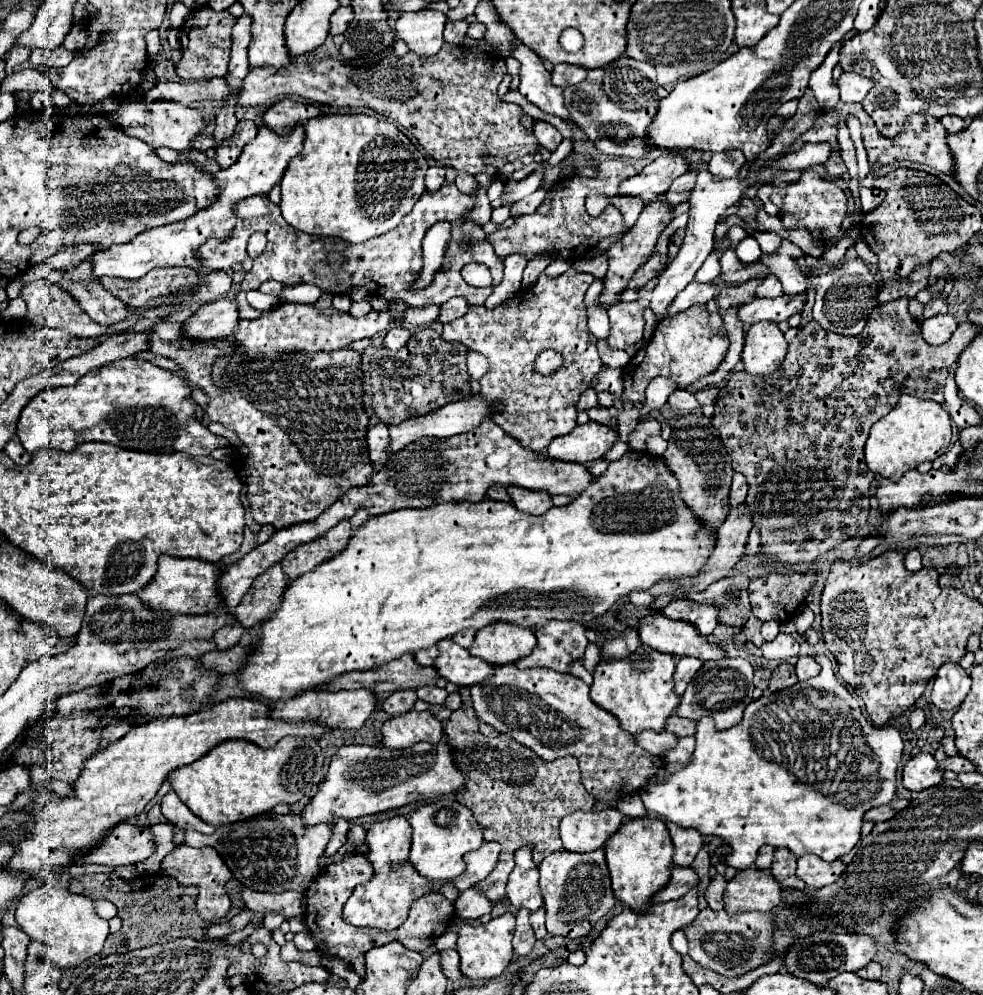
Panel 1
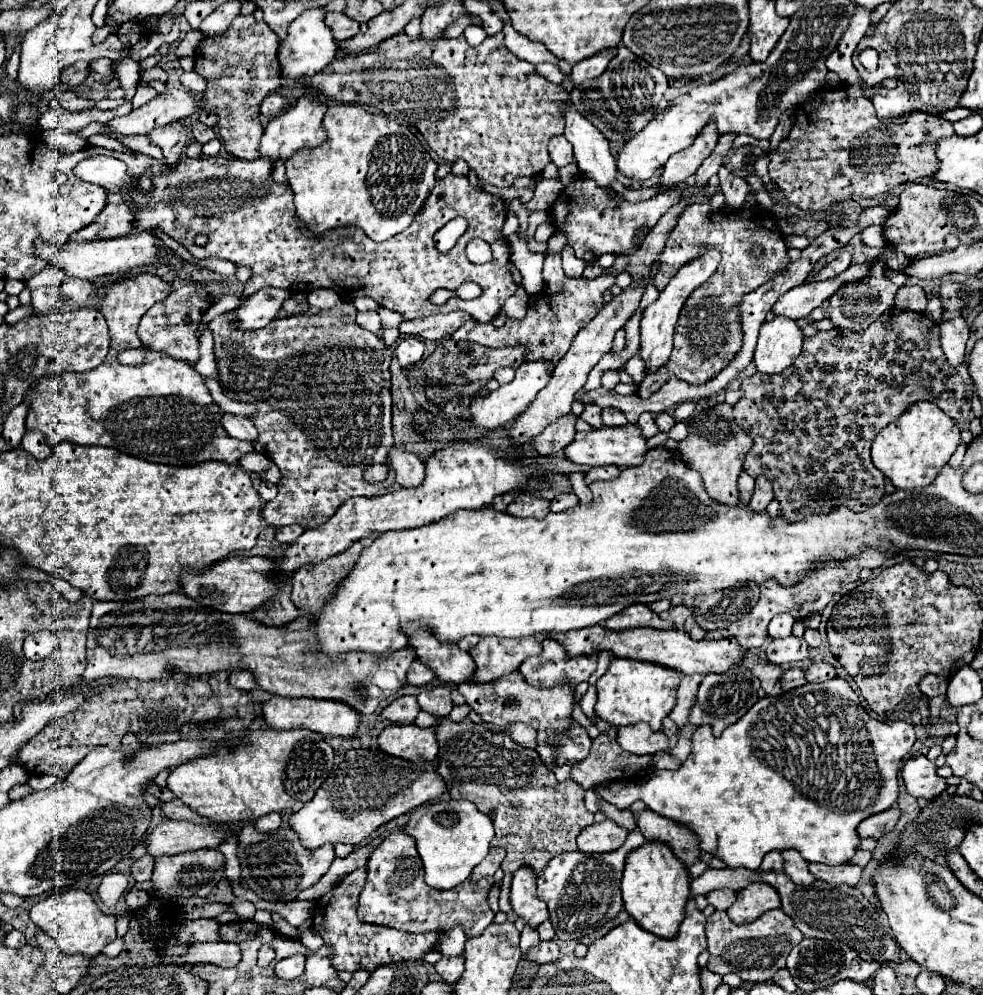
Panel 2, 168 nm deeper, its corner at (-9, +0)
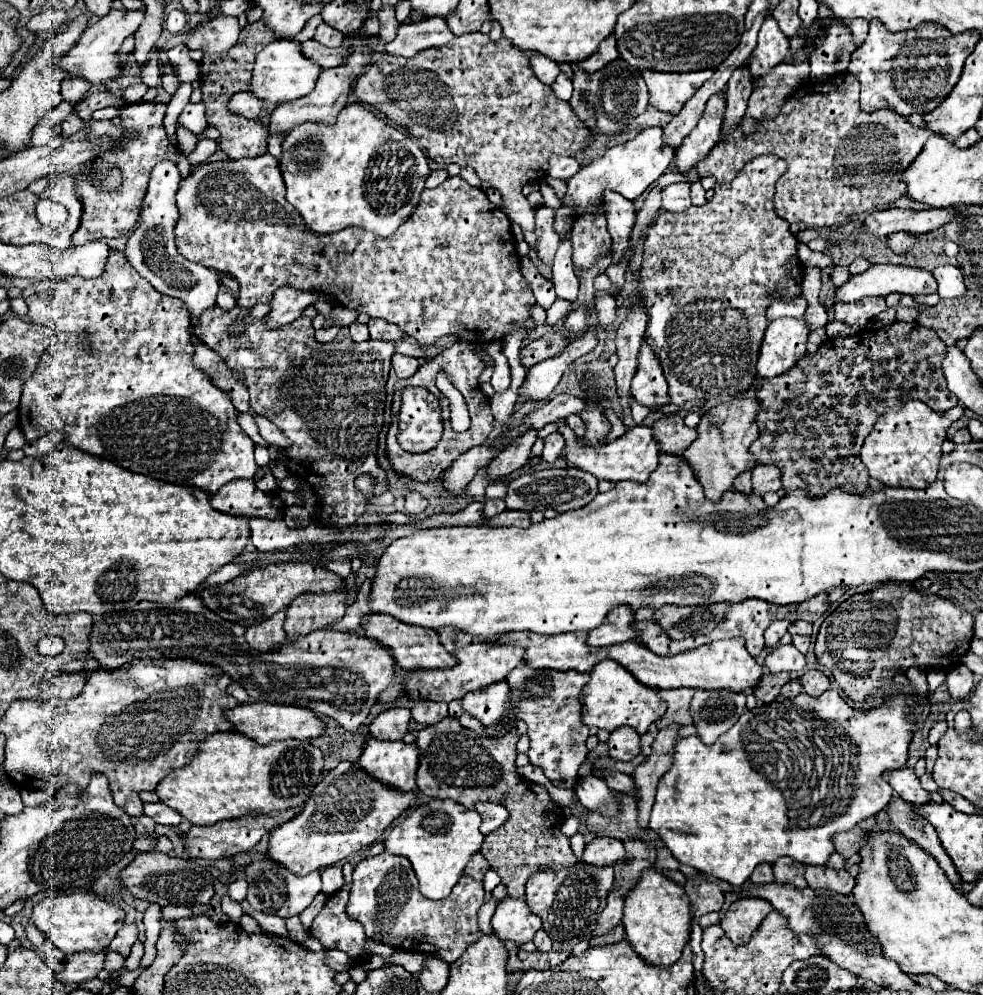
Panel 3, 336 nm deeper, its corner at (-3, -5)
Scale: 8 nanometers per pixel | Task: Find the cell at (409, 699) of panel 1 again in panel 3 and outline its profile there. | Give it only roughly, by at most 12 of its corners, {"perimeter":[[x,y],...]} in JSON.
{"perimeter":[[409,708],[385,710],[369,724],[379,740],[401,740]]}

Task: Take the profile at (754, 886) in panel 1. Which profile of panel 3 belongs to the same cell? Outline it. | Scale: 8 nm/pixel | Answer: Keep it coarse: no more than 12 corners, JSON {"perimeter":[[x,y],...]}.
{"perimeter":[[761,898],[735,900],[721,928],[735,942],[751,938],[773,910]]}

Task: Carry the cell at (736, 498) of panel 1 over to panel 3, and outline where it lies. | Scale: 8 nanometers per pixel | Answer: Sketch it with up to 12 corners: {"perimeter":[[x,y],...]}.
{"perimeter":[[741,472],[733,488],[741,494],[751,494],[751,472]]}

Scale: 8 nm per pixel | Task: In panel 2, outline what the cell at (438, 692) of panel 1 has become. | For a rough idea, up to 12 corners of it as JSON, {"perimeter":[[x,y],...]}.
{"perimeter":[[431,687],[419,693],[417,703],[435,717],[453,709],[449,687]]}

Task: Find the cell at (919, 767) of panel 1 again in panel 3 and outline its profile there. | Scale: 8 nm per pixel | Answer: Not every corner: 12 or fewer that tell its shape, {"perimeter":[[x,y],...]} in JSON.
{"perimeter":[[913,768],[889,770],[883,778],[909,804],[931,800]]}

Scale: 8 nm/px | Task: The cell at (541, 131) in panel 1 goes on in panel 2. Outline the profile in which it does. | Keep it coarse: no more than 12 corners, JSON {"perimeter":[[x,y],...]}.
{"perimeter":[[553,137],[549,155],[557,167],[573,163],[573,147],[565,137]]}

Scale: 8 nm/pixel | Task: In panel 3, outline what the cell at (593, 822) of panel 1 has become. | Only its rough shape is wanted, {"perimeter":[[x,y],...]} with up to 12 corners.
{"perimeter":[[595,836],[583,860],[609,866],[625,858],[621,840]]}

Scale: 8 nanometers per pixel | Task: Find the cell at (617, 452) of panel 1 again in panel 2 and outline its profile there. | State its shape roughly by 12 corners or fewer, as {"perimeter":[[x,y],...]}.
{"perimeter":[[593,467],[585,475],[585,483],[611,481],[619,477],[621,469]]}

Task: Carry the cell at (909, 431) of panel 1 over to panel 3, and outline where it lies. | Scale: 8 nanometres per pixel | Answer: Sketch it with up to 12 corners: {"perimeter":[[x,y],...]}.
{"perimeter":[[909,400],[879,416],[861,448],[885,486],[935,482],[947,428]]}

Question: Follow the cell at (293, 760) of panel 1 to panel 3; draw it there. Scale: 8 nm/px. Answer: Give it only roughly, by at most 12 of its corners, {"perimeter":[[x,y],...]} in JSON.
{"perimeter":[[203,740],[157,784],[191,824],[301,808],[311,740]]}

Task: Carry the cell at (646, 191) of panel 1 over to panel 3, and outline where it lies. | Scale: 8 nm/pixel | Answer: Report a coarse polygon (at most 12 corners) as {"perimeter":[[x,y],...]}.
{"perimeter":[[711,96],[677,148],[677,172],[695,168],[719,142],[725,96]]}

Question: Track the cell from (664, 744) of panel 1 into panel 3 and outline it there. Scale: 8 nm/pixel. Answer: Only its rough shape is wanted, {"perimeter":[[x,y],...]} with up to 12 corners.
{"perimeter":[[631,726],[611,732],[611,758],[629,762],[641,754],[641,736]]}

